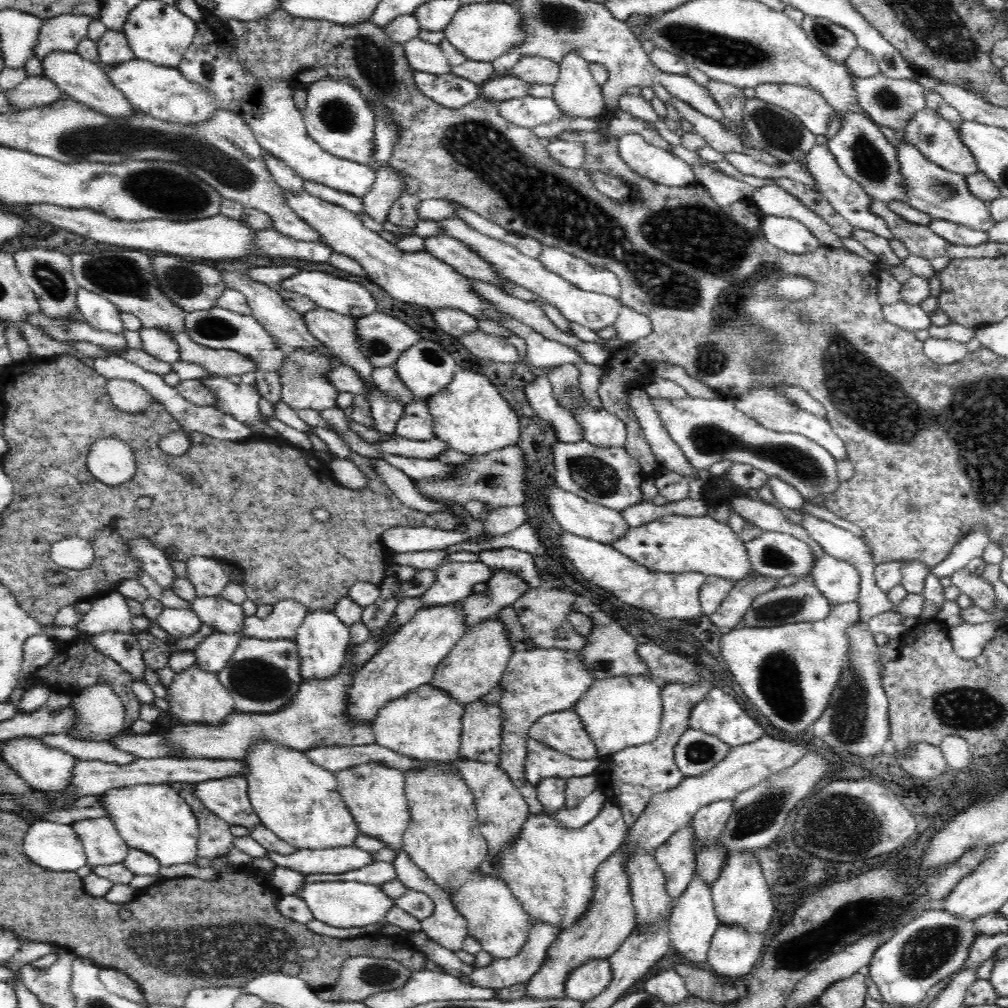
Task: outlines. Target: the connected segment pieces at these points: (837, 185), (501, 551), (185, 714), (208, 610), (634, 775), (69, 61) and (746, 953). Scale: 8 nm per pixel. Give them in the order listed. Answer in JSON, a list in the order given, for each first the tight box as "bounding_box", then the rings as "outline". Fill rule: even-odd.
[{"bounding_box":[795,144,894,240],"outline":[[[815,144],[804,156],[795,161],[806,166],[815,180],[815,190],[819,190],[820,194],[832,205],[832,208],[844,216],[853,227],[869,230],[888,240],[894,236],[886,221],[872,212],[869,194],[862,188],[861,184],[844,174],[833,154],[827,149],[827,144]]]},{"bounding_box":[479,548,543,588],"outline":[[[497,548],[480,552],[479,560],[485,562],[494,571],[496,569],[508,569],[520,575],[530,588],[543,586],[542,579],[538,575],[538,569],[534,557],[516,548]]]},{"bounding_box":[165,664,235,724],"outline":[[[195,664],[192,667],[175,673],[171,685],[167,688],[165,698],[172,712],[182,722],[220,724],[232,711],[235,710],[235,702],[228,689],[222,685],[216,673],[200,669]]]},{"bounding_box":[191,596,246,635],"outline":[[[210,596],[210,598],[194,598],[191,609],[200,617],[206,625],[210,625],[214,632],[236,633],[240,635],[241,626],[246,618],[244,608],[221,598],[221,596]]]},{"bounding_box":[594,680,712,828],"outline":[[[702,680],[698,684],[682,682],[666,684],[660,690],[662,722],[660,732],[654,741],[629,746],[601,759],[594,775],[597,777],[598,785],[605,789],[604,793],[608,800],[615,802],[621,809],[627,828],[632,827],[632,824],[640,818],[640,814],[644,814],[648,802],[652,800],[652,795],[673,789],[686,777],[676,764],[674,749],[682,733],[689,729],[689,718],[693,706],[706,697],[712,689],[710,682],[702,682]]]},{"bounding_box":[42,52,139,118],"outline":[[[52,52],[52,54],[48,54],[46,58],[42,58],[42,75],[54,81],[67,96],[76,102],[81,102],[110,118],[129,118],[135,114],[134,112],[139,112],[124,97],[124,93],[112,84],[112,80],[106,76],[106,71],[102,69],[100,63],[84,60],[77,52]]]},{"bounding_box":[706,923,765,981],"outline":[[[719,923],[706,965],[728,981],[747,978],[765,948],[764,934],[749,934],[740,925]]]}]

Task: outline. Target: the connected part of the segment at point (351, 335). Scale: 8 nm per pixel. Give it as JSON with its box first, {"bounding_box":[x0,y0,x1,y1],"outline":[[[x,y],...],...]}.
{"bounding_box":[304,307,374,386],"outline":[[[316,307],[304,316],[309,334],[332,350],[341,365],[352,367],[366,385],[373,386],[374,367],[360,351],[356,322],[359,318]]]}

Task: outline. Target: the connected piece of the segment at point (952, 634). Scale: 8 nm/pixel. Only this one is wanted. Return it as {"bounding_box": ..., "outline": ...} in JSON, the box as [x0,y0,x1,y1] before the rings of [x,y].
{"bounding_box":[947,620,1000,660],"outline":[[[995,620],[982,624],[960,623],[958,626],[948,627],[947,636],[954,647],[954,652],[961,659],[974,660],[982,654],[998,627],[1000,624]]]}

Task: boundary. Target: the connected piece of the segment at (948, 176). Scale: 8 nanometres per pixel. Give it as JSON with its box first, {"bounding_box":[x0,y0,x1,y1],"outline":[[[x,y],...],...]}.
{"bounding_box":[895,139,996,231],"outline":[[[907,139],[895,146],[900,165],[900,174],[905,182],[905,200],[910,206],[917,208],[932,219],[948,220],[956,224],[963,224],[974,230],[988,231],[996,224],[990,214],[988,202],[974,196],[968,188],[966,177],[956,174],[930,162],[928,158],[908,142]]]}

